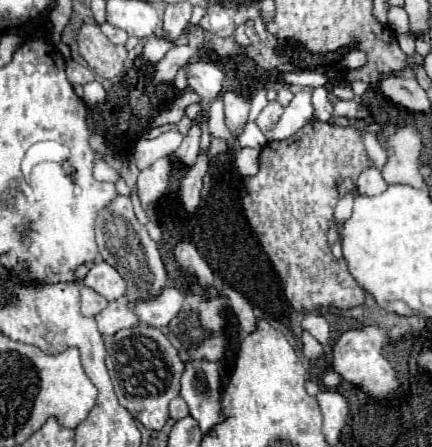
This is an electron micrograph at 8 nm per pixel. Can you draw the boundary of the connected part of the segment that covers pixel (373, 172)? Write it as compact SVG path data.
M367 168L361 172L357 180L357 190L361 196L375 196L387 190L387 182L383 180L381 172L377 168Z

